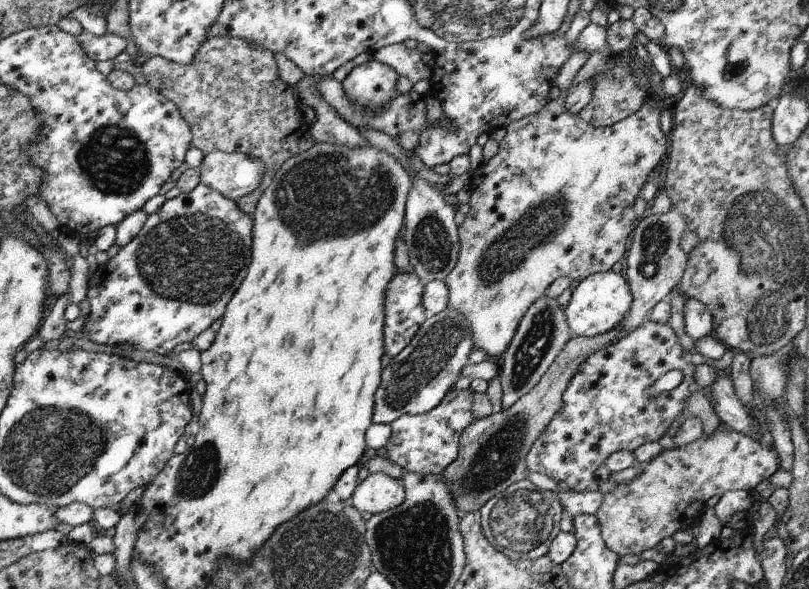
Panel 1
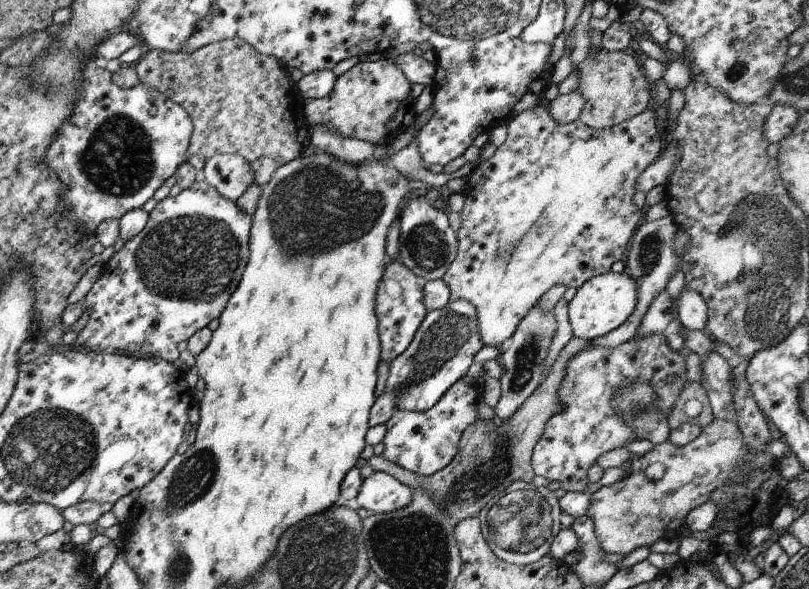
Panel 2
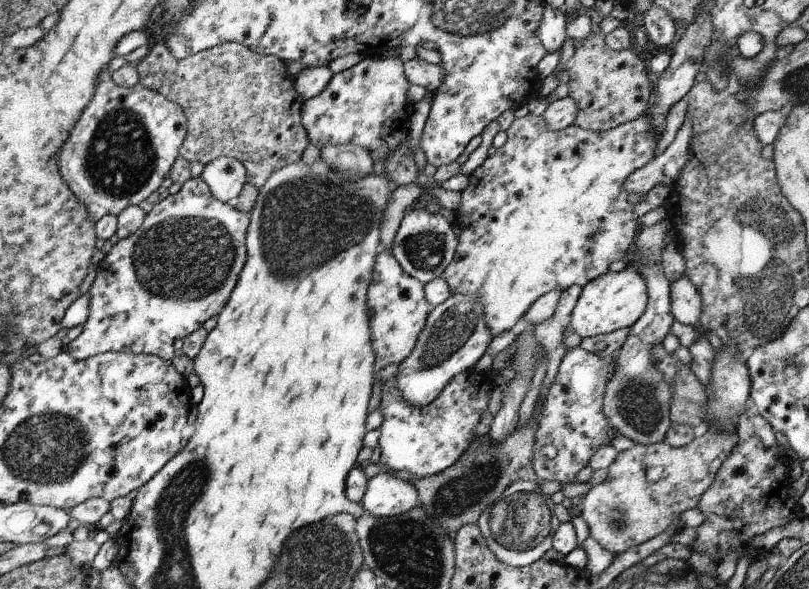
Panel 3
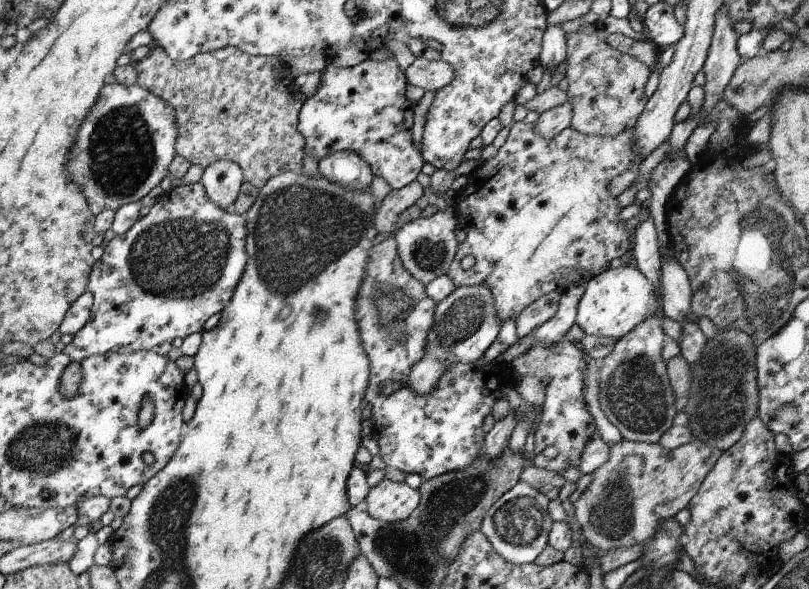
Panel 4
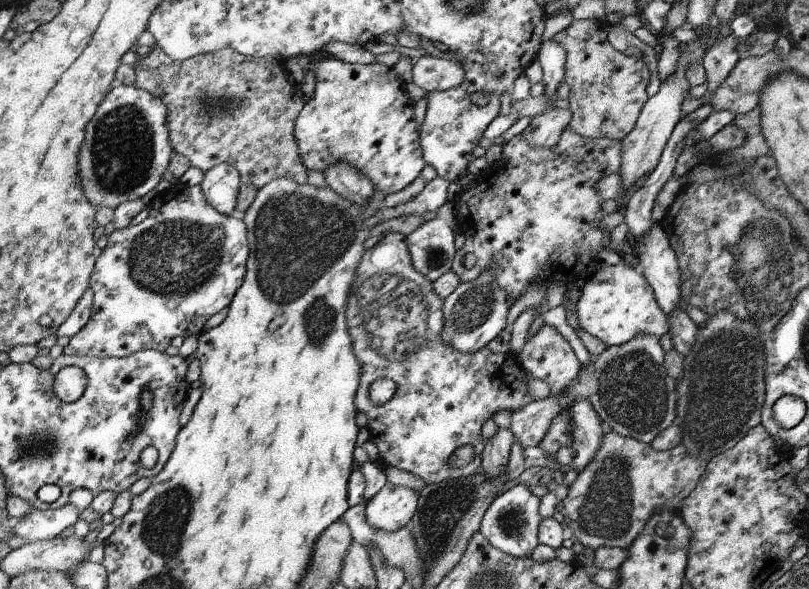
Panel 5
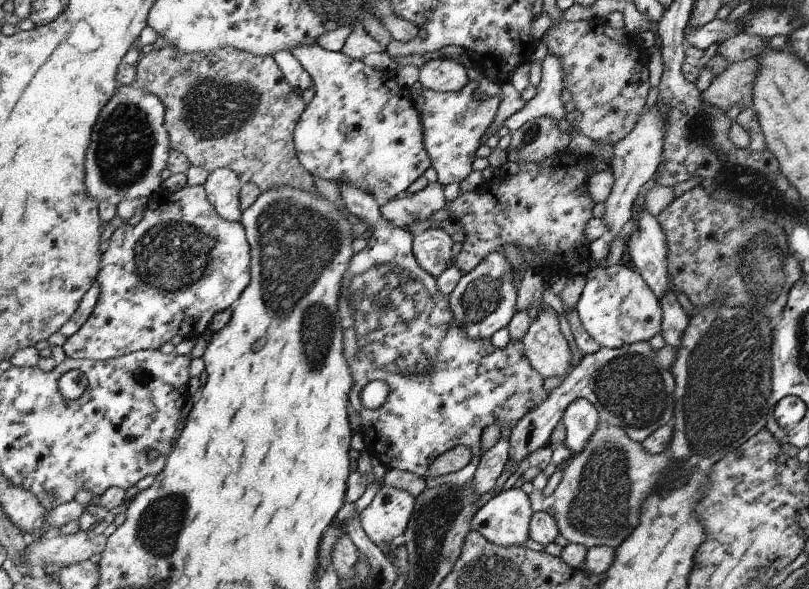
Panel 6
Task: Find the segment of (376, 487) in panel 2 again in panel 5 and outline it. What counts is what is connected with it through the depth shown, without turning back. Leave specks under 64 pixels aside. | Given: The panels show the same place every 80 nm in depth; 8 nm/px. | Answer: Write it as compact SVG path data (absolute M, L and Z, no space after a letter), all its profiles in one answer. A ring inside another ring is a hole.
M386 483L365 505L366 522L378 531L397 531L411 522L419 498L419 494L408 487Z

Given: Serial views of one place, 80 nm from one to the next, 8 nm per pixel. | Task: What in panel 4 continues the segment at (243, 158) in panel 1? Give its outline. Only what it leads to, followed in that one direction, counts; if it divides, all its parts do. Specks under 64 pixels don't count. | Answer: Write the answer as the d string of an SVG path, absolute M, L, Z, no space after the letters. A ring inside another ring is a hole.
M218 161L203 170L201 183L214 204L231 209L244 183L244 170L232 161Z

